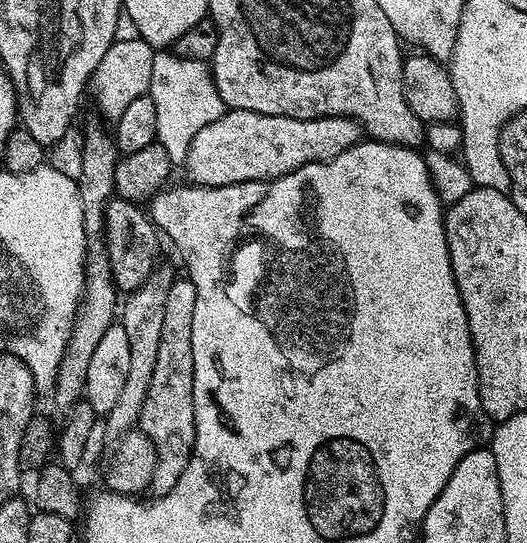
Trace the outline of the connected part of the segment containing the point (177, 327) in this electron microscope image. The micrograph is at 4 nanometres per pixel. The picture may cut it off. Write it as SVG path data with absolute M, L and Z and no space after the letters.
M177 278L165 298L160 345L156 364L141 406L138 431L143 432L155 447L155 465L149 492L158 498L169 494L181 478L195 449L195 419L193 418L193 306L197 306L196 287L189 278Z

